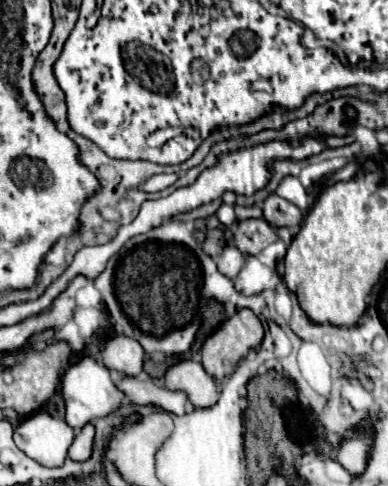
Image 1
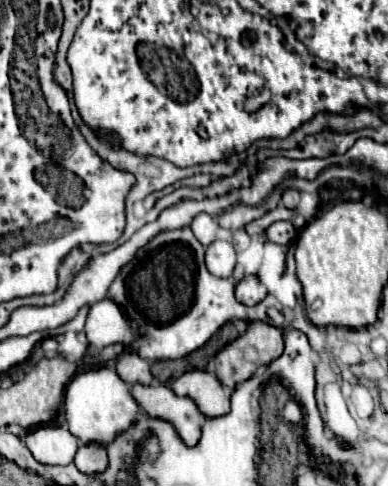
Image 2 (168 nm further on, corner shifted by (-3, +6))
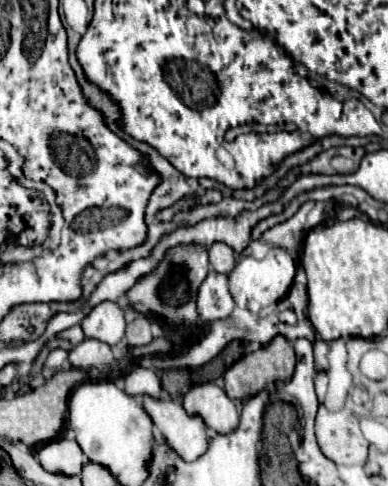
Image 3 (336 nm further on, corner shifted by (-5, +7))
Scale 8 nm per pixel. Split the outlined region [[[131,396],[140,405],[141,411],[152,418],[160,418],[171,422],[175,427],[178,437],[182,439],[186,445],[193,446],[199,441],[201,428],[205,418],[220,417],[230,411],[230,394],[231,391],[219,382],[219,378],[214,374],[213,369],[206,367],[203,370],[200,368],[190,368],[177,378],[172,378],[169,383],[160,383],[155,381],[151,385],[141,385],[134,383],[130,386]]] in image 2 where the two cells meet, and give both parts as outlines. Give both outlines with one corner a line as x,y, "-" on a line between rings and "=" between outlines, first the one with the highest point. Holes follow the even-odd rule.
206,367
203,370
200,368
190,368
177,378
172,378
169,385
173,392
179,396
187,396
197,405
199,412
209,417
220,417
230,411
230,394
231,391
219,382
219,378
214,374
213,369
=
155,381
151,385
141,385
134,383
130,386
131,396
140,405
141,411
152,418
160,418
171,422
175,427
178,437
182,439
186,445
193,446
199,441
201,435
202,424
205,420
195,403
190,397
176,395
172,391
169,383
160,383

